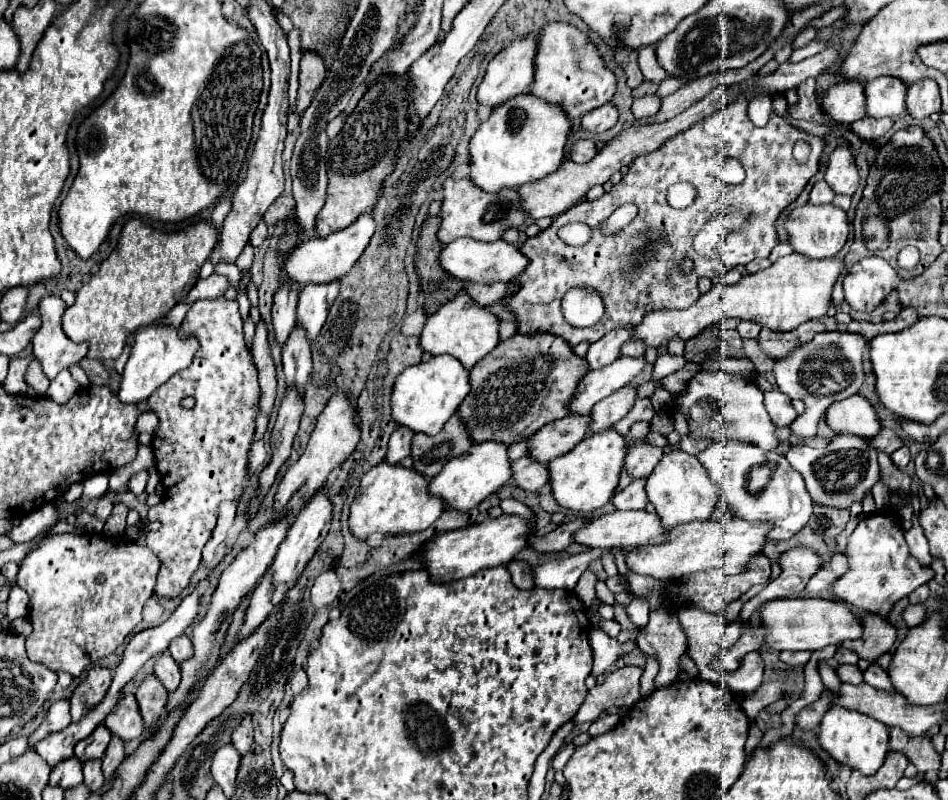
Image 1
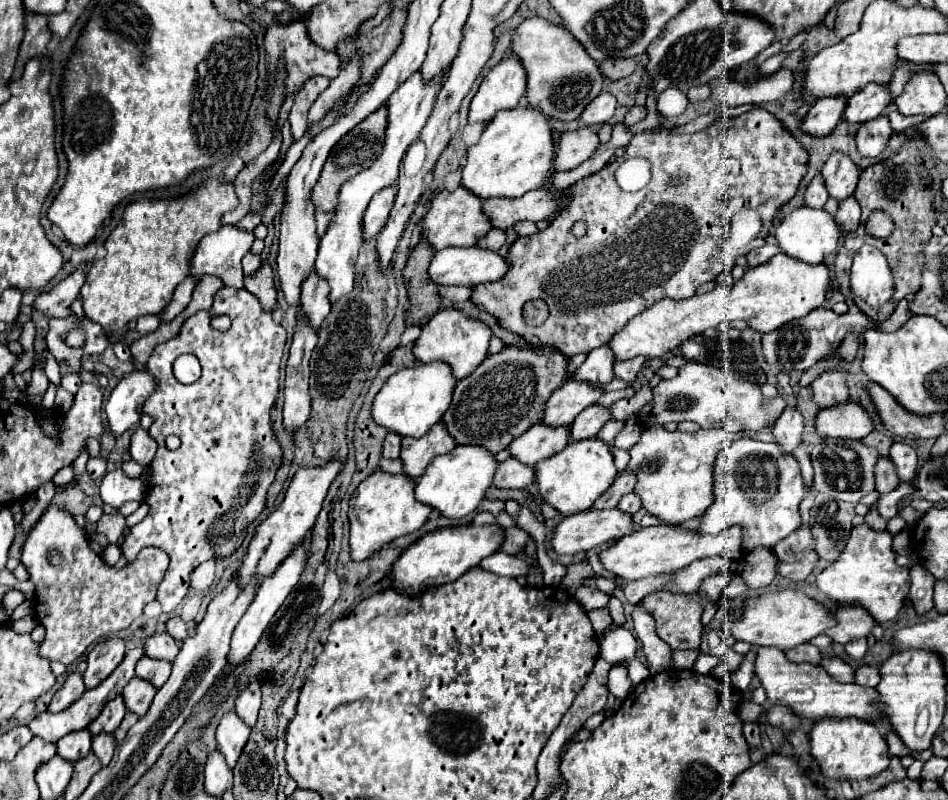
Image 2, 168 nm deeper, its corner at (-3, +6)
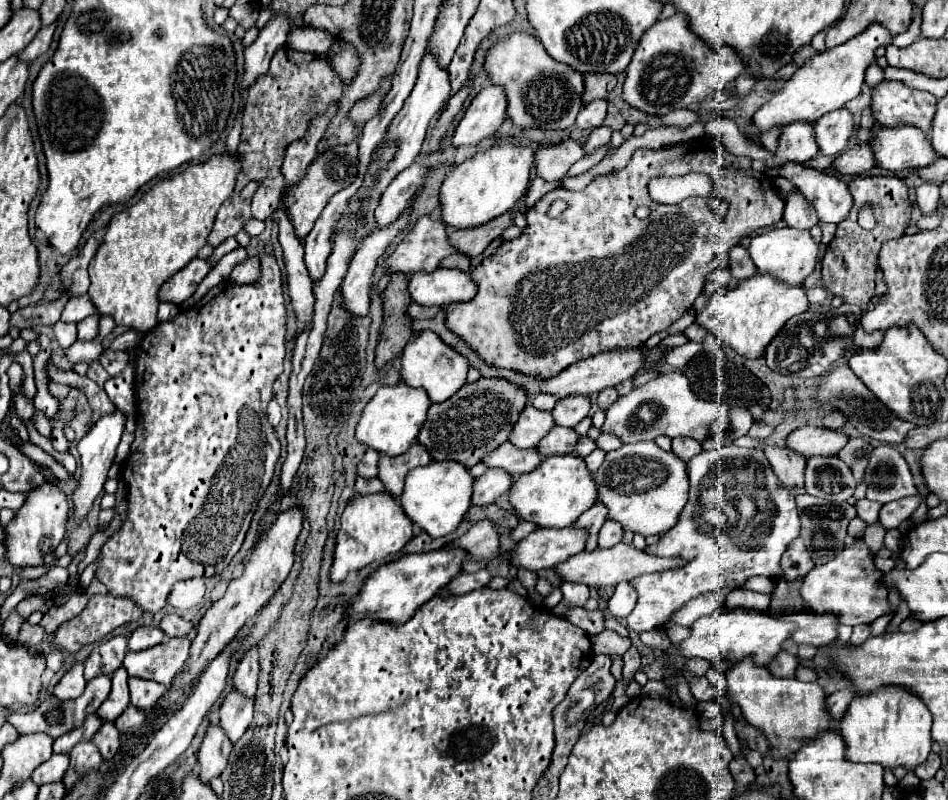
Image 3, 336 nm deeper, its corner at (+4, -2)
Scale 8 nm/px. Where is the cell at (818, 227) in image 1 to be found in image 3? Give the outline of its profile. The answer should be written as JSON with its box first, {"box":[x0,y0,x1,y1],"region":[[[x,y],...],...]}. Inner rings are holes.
{"box":[747,227,819,287],"region":[[[791,227],[769,229],[761,235],[755,235],[747,247],[747,253],[759,273],[771,275],[779,283],[785,283],[791,287],[799,287],[805,281],[805,277],[811,275],[811,271],[815,269],[815,263],[817,263],[817,251],[819,251],[819,247],[815,245],[815,241],[811,239],[809,233],[803,233],[803,231],[791,229]]]}

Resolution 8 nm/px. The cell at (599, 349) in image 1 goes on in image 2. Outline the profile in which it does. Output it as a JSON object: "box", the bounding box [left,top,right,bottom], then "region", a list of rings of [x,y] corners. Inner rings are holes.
{"box":[574,345,614,385],"region":[[[600,345],[598,349],[592,349],[586,357],[586,361],[576,369],[574,377],[582,379],[582,381],[590,381],[590,383],[598,383],[598,385],[606,385],[614,379],[614,353],[610,353],[612,349],[608,345]]]}

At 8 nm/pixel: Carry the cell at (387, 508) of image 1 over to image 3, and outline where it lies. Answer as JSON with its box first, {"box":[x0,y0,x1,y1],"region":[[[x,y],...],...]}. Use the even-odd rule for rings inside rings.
{"box":[329,493,413,583],"region":[[[387,493],[373,495],[357,495],[341,515],[341,529],[335,539],[333,565],[329,579],[339,583],[351,571],[359,571],[373,561],[381,561],[391,553],[397,553],[405,547],[405,543],[413,537],[413,525],[403,517],[403,509],[399,509],[397,499],[387,497]]]}

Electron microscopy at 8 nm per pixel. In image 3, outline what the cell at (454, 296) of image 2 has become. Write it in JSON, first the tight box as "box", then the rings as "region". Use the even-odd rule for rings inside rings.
{"box":[407,305,441,319],"region":[[[409,305],[407,307],[407,315],[411,319],[431,319],[437,311],[441,311],[441,309],[423,309],[421,305]]]}

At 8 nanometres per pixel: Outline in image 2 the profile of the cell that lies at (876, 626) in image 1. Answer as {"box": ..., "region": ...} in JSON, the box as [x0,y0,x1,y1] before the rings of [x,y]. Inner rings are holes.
{"box":[826,605,878,645],"region":[[[850,605],[850,607],[840,607],[836,613],[836,625],[826,631],[826,635],[834,643],[846,645],[852,639],[868,639],[872,635],[872,629],[878,625],[878,621],[860,605]]]}

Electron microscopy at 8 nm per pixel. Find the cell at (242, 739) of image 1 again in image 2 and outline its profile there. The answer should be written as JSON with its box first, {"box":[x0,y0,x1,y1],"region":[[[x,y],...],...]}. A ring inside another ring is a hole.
{"box":[236,681,260,727],"region":[[[252,681],[236,699],[236,713],[248,727],[254,727],[260,709],[260,683]]]}

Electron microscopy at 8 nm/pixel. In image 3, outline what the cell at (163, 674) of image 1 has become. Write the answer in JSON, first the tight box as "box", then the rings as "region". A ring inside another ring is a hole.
{"box":[129,627,165,651],"region":[[[137,627],[129,639],[129,647],[131,651],[141,651],[141,649],[149,649],[151,645],[159,645],[159,641],[163,641],[165,633],[159,627]]]}

